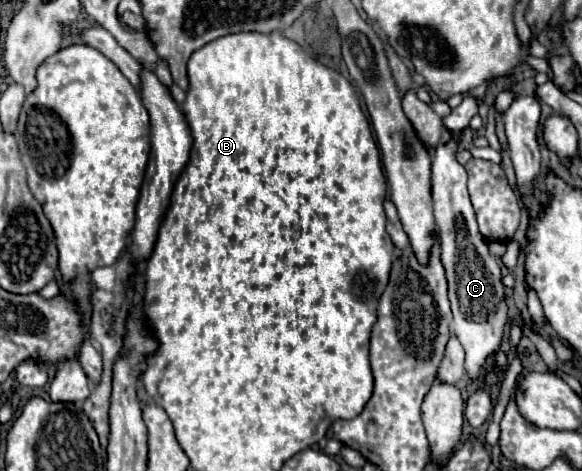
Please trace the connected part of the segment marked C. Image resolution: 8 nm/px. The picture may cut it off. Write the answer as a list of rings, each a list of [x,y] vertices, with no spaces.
[[[466,94],[462,104],[454,108],[448,116],[442,118],[444,128],[452,134],[446,144],[440,144],[434,150],[432,158],[432,198],[434,198],[434,218],[440,232],[440,248],[442,248],[442,264],[448,280],[448,298],[452,308],[452,332],[462,342],[466,350],[466,374],[472,380],[482,378],[482,368],[486,360],[498,352],[508,324],[508,306],[502,284],[502,270],[494,254],[488,250],[488,242],[480,236],[476,216],[472,210],[472,202],[468,198],[466,182],[468,174],[462,164],[456,160],[456,148],[460,144],[460,136],[468,128],[472,116],[478,114],[476,100]]]

